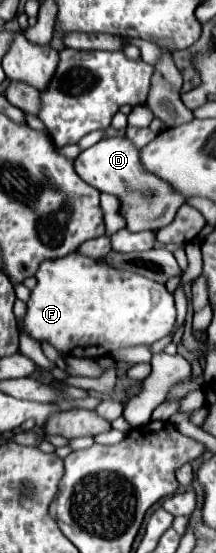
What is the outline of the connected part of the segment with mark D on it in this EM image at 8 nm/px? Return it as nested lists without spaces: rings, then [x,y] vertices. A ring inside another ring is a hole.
[[[108,137],[90,149],[84,149],[76,159],[78,175],[102,193],[110,193],[120,201],[120,215],[126,219],[128,231],[160,231],[170,225],[176,211],[184,205],[184,195],[162,177],[146,171],[140,159],[140,149],[126,137]]]

